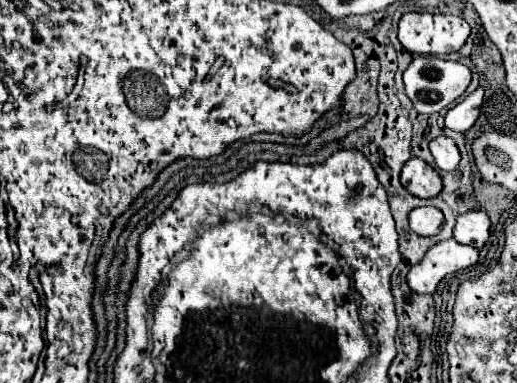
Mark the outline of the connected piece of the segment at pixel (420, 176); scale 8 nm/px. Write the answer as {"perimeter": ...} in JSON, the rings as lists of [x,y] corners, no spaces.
{"perimeter":[[[410,158],[404,164],[400,182],[410,194],[418,198],[432,198],[432,196],[438,196],[442,190],[440,174],[420,158]]]}

